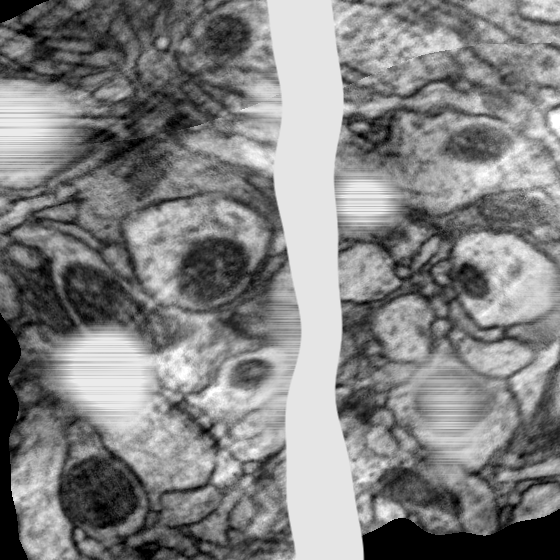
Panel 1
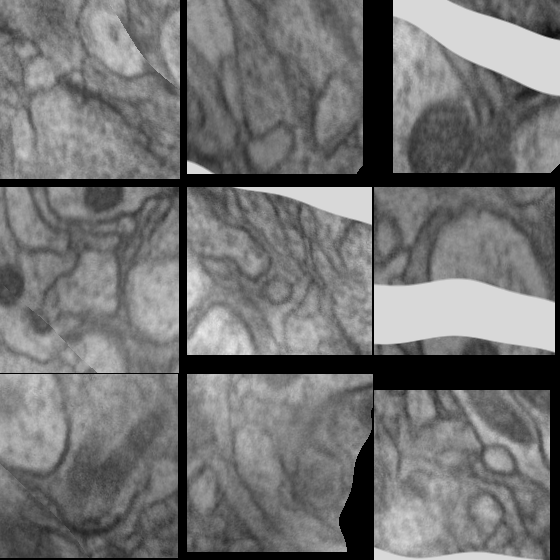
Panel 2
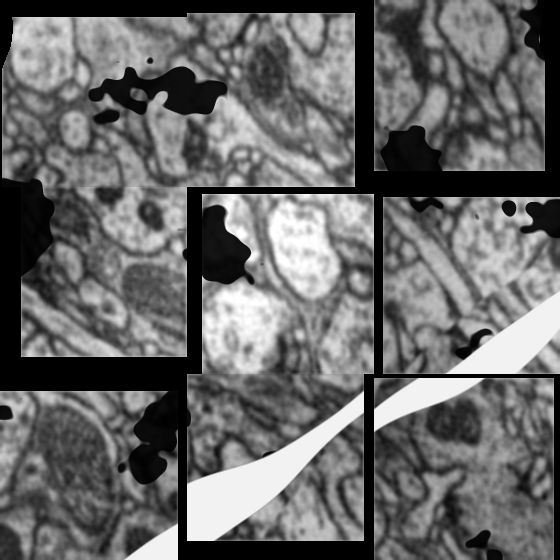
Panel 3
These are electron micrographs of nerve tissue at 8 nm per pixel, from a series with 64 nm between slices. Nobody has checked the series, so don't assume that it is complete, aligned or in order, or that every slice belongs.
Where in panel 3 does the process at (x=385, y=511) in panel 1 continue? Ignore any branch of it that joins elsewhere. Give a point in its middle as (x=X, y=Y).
(x=69, y=259)

